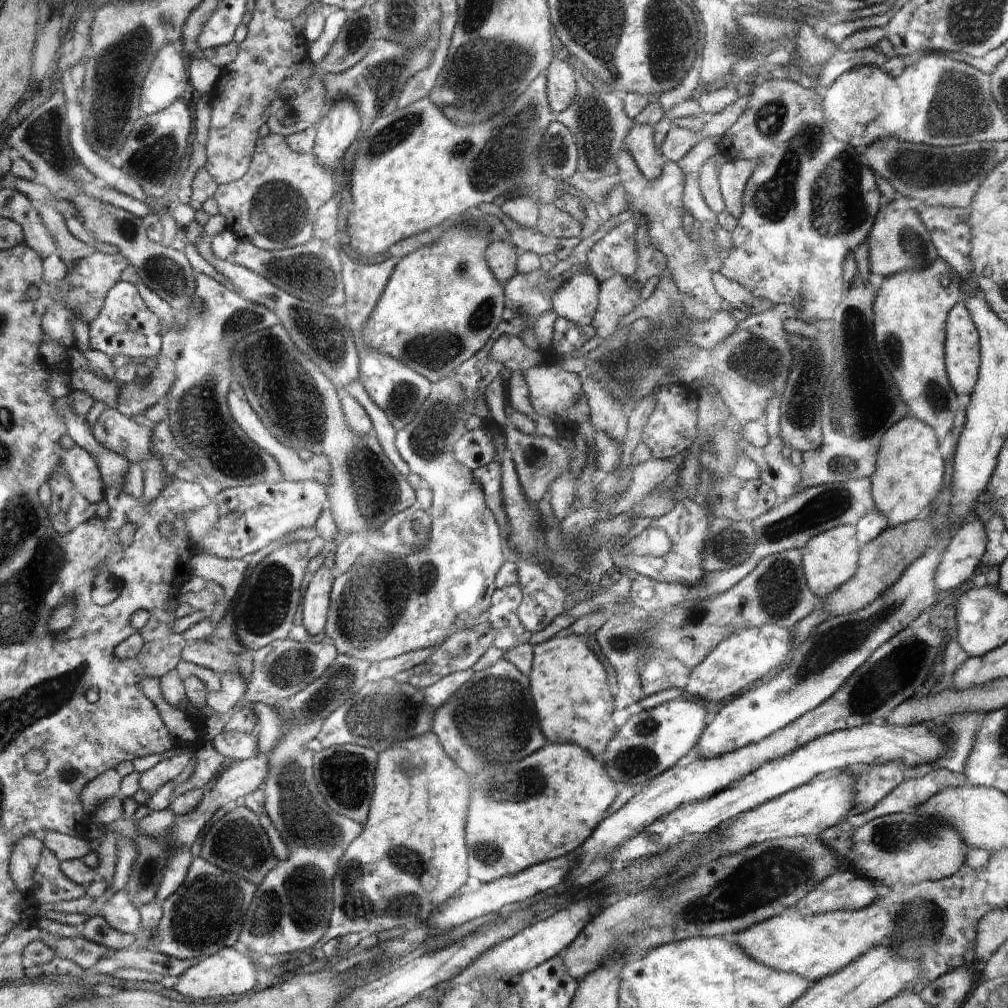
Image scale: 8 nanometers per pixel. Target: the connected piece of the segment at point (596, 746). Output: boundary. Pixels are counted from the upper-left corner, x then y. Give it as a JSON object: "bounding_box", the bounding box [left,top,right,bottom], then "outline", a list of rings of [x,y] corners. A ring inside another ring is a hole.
{"bounding_box":[530,634,616,763],"outline":[[[558,634],[533,646],[530,671],[532,698],[538,708],[539,725],[548,742],[574,742],[602,763],[603,750],[616,734],[612,724],[614,698],[608,692],[606,672],[580,636]]]}

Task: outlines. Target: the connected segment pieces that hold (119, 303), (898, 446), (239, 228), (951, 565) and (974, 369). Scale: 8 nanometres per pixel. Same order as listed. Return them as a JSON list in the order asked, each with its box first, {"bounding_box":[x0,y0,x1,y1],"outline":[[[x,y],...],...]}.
[{"bounding_box":[91,281,164,360],"outline":[[[120,281],[108,295],[106,304],[101,310],[101,314],[91,322],[92,346],[93,349],[105,352],[113,360],[120,360],[124,356],[130,358],[148,358],[148,356],[158,356],[162,352],[164,336],[162,324],[158,314],[148,308],[144,298],[140,296],[140,290],[135,284]]]},{"bounding_box":[872,416,944,527],"outline":[[[912,416],[903,418],[893,425],[883,438],[883,449],[880,450],[878,470],[872,476],[872,494],[875,508],[886,515],[890,527],[910,524],[924,510],[936,490],[941,488],[944,462],[938,454],[938,440],[934,429],[925,422]]]},{"bounding_box":[215,133,334,251],"outline":[[[269,133],[260,137],[250,168],[239,181],[221,184],[215,197],[229,229],[240,242],[248,241],[264,250],[274,251],[303,245],[314,237],[315,218],[318,210],[334,196],[334,171],[326,170],[313,153],[292,150],[286,137]]]},{"bounding_box":[936,517,987,592],"outline":[[[977,517],[972,522],[962,524],[943,548],[936,586],[948,592],[972,578],[980,571],[986,548],[987,531],[980,519]]]},{"bounding_box":[946,302,982,394],"outline":[[[958,302],[946,322],[946,372],[956,394],[971,394],[979,380],[982,350],[979,329],[964,302]]]}]

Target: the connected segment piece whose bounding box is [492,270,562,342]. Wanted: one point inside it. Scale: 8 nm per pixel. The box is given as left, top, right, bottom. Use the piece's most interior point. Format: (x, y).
(527, 294)

